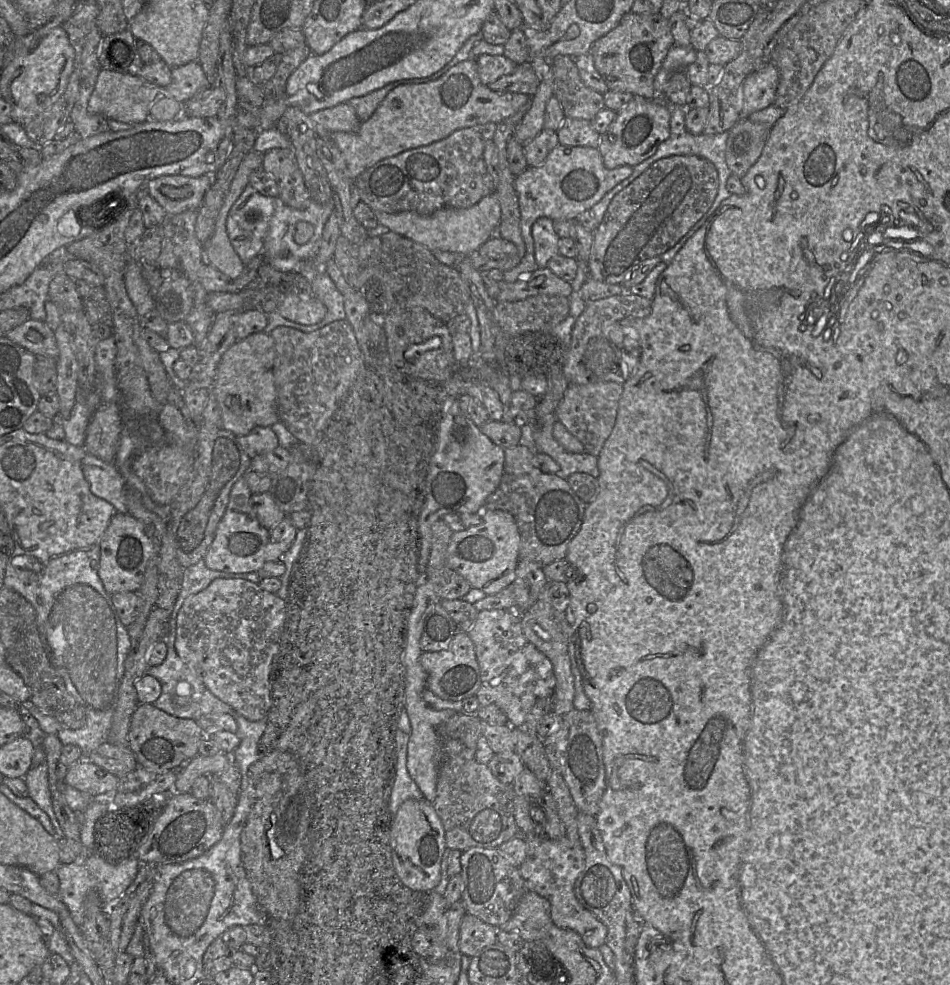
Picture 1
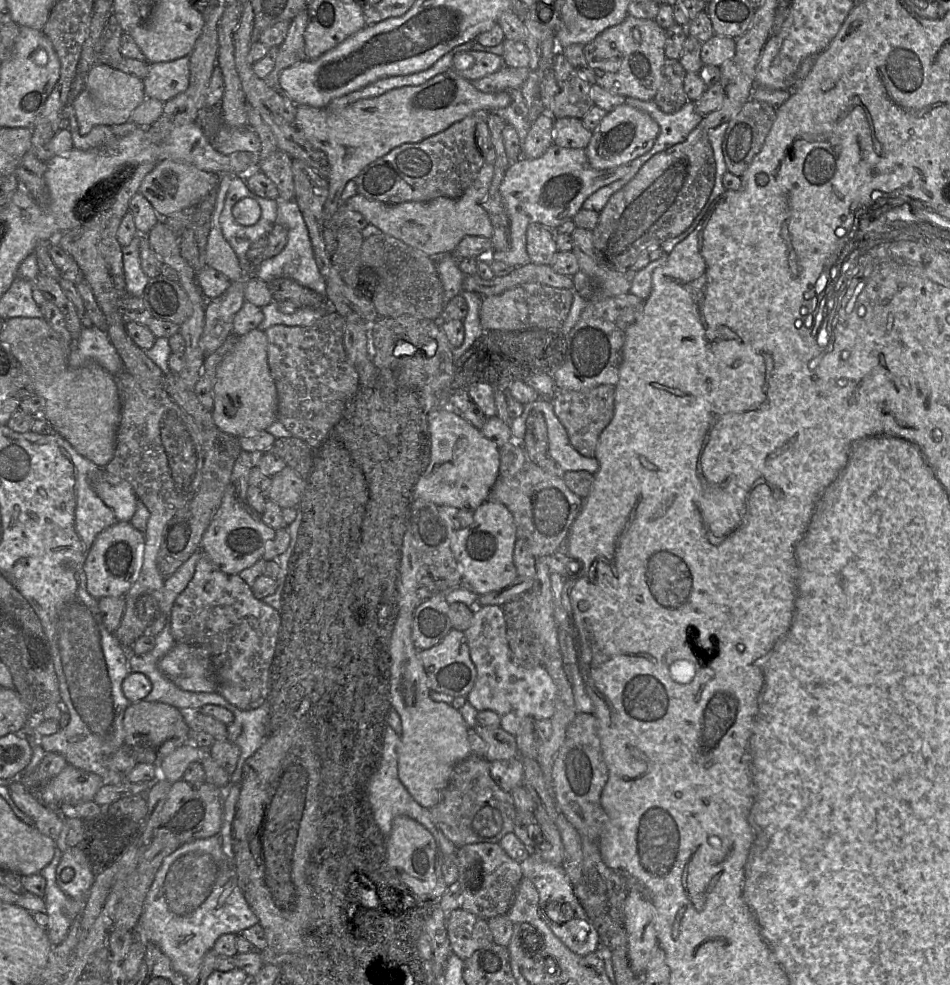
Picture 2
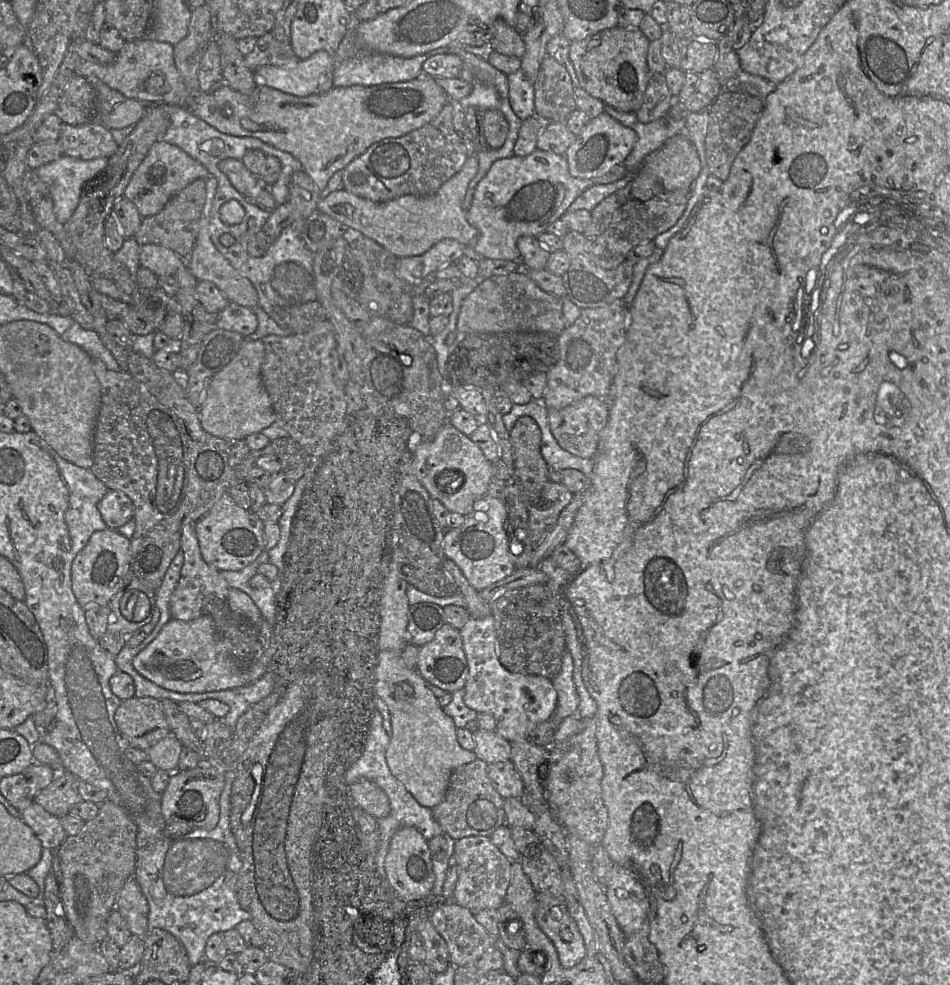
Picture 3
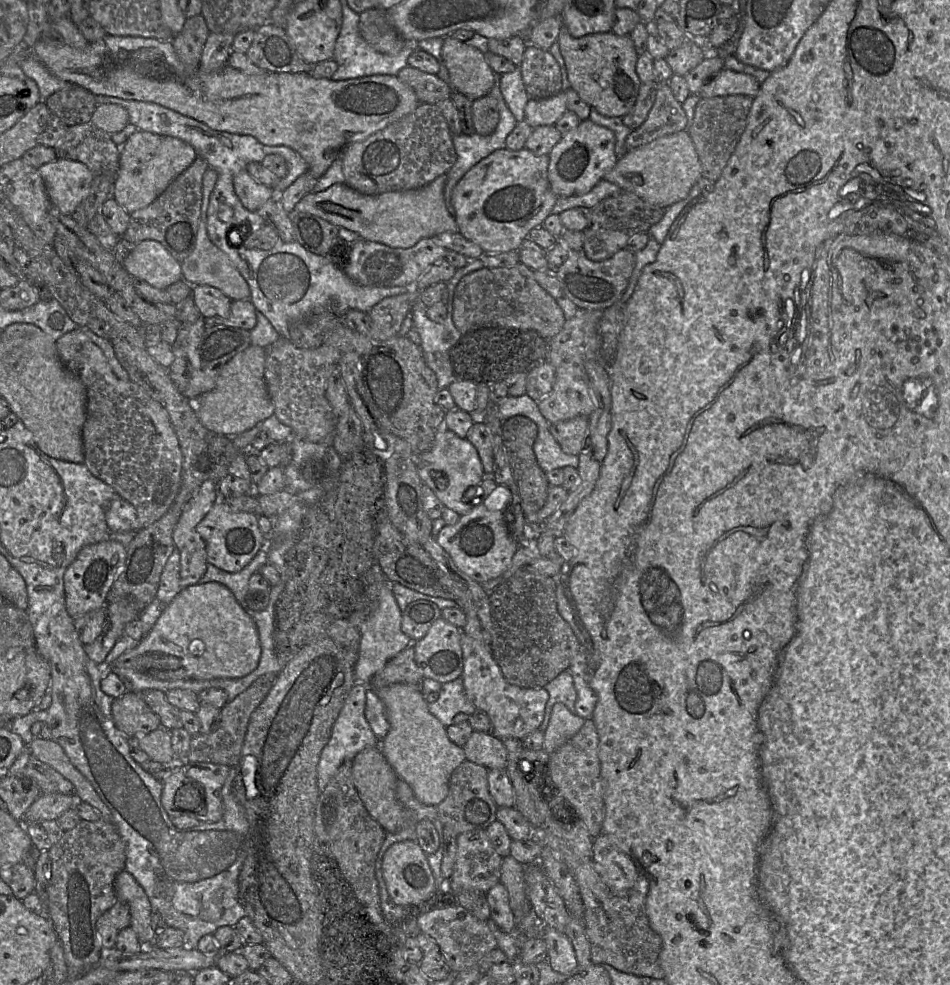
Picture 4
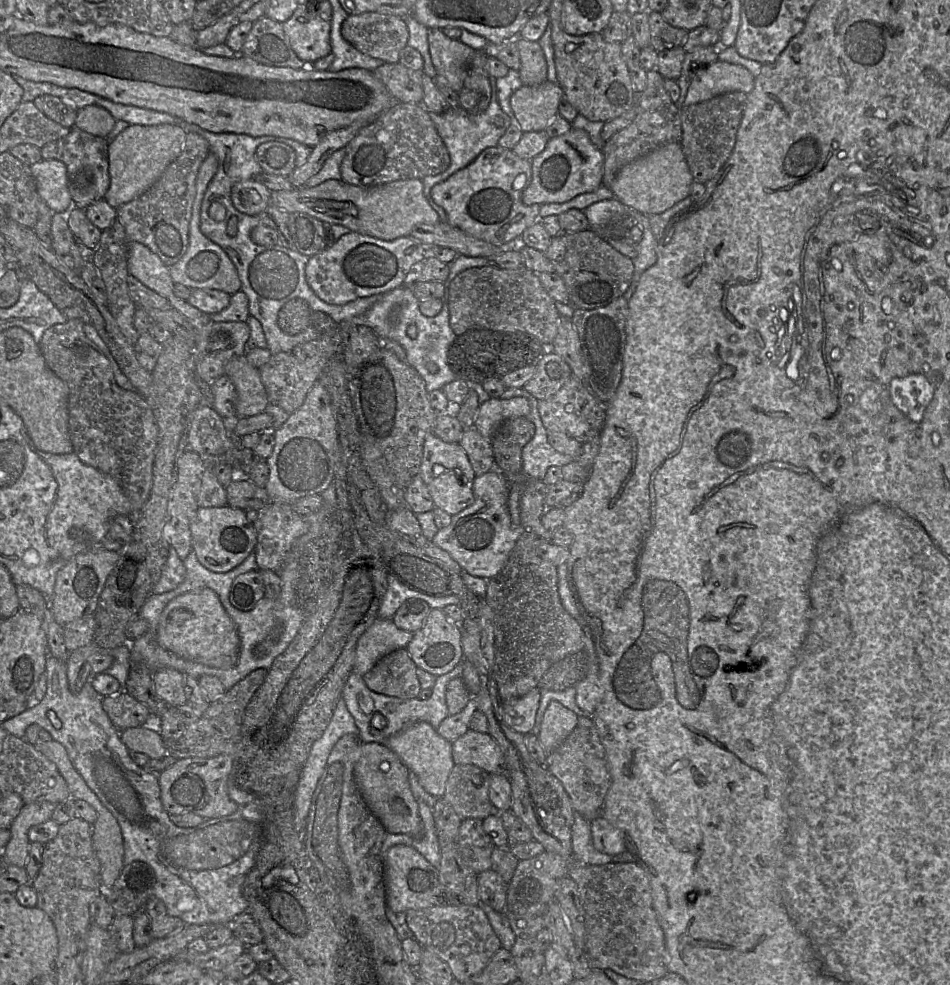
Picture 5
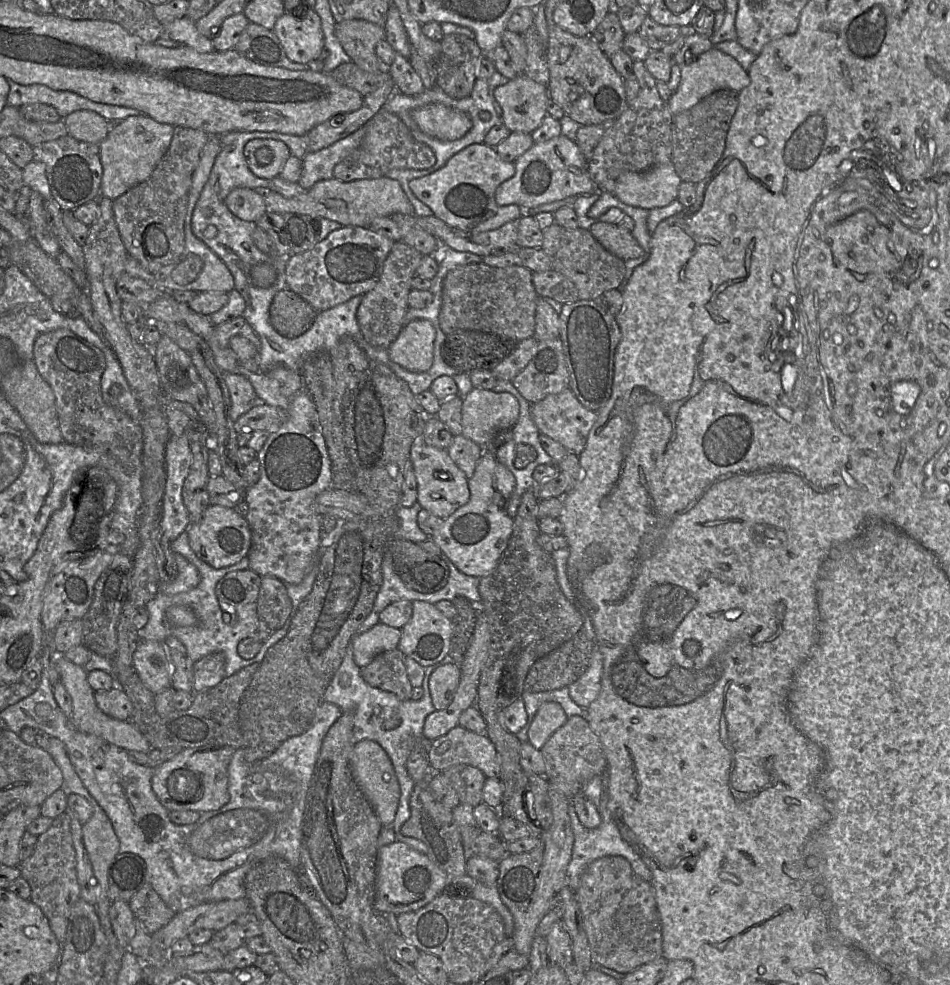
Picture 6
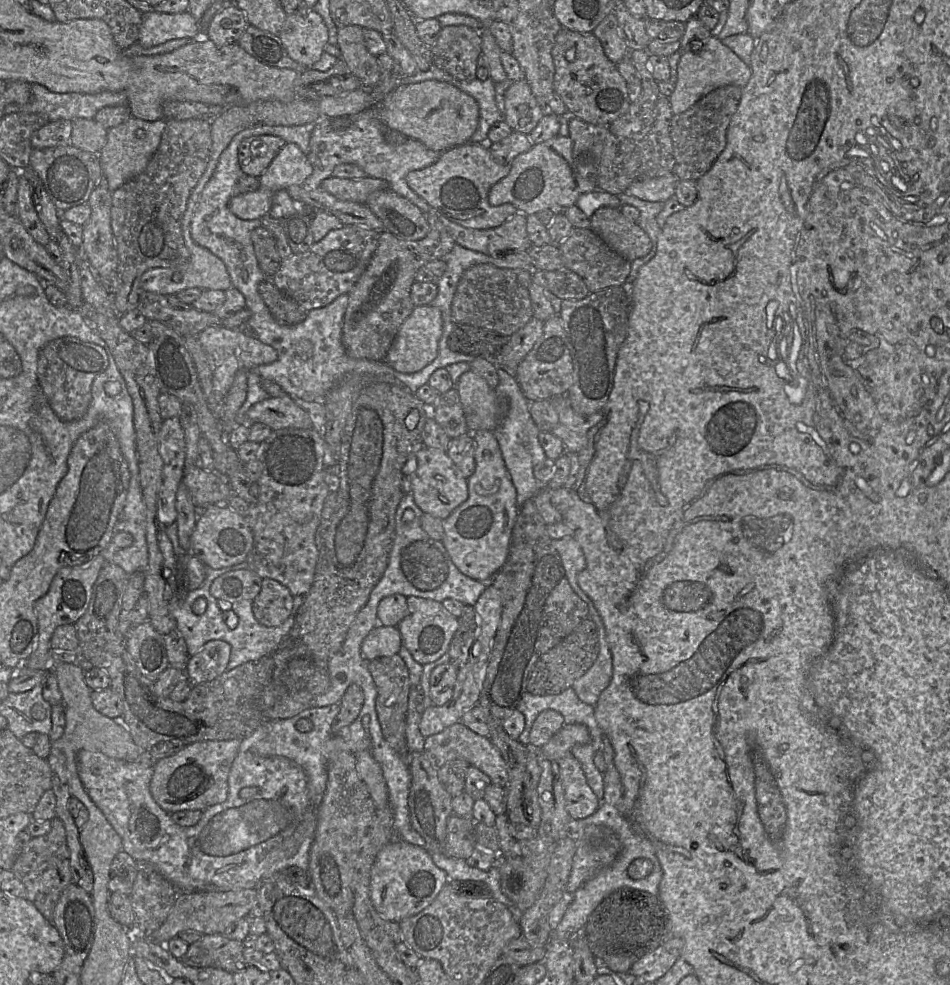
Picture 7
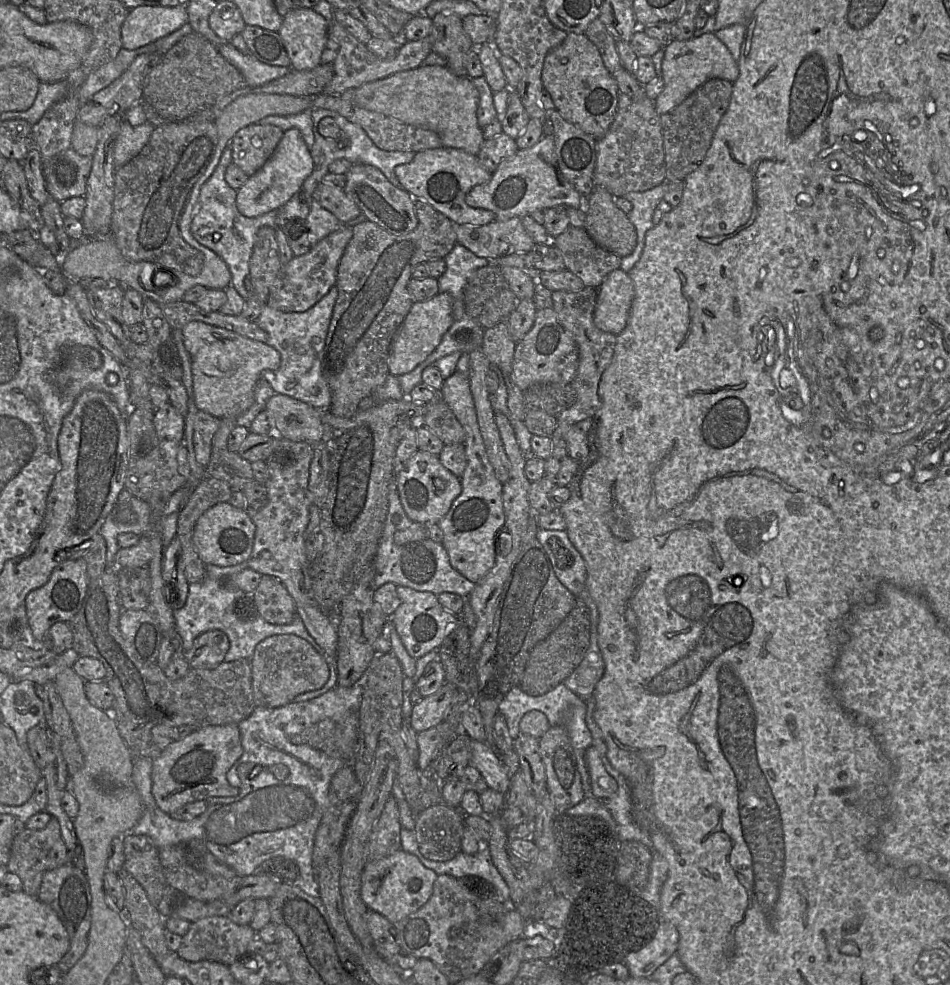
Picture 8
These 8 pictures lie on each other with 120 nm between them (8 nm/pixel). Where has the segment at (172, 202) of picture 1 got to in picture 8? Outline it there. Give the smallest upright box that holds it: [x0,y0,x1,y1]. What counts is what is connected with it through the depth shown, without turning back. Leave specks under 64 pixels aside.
[113,121,156,170]

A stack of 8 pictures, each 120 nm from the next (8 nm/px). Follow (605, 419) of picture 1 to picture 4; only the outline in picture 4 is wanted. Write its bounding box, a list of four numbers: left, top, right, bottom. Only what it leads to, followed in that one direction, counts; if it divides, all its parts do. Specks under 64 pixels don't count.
[550,416,589,456]

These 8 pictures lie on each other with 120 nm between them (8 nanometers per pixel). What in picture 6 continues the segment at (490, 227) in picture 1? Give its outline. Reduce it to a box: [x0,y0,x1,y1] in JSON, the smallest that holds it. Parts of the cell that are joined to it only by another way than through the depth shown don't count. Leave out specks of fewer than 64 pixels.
[254,176,416,228]

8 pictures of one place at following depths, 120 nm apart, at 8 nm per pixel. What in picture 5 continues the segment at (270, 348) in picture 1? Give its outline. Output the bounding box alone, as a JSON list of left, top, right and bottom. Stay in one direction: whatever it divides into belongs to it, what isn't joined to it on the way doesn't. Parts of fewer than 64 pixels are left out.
[224,351,269,418]

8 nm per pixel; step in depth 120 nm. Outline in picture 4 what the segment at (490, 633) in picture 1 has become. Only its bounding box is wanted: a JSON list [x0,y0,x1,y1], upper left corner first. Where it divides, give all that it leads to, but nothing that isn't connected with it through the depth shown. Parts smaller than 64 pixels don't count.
[461,631,549,740]

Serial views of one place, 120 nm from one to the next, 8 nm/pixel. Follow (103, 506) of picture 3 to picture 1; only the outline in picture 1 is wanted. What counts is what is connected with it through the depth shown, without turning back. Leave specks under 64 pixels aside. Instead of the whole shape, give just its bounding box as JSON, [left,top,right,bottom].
[82,453,128,513]

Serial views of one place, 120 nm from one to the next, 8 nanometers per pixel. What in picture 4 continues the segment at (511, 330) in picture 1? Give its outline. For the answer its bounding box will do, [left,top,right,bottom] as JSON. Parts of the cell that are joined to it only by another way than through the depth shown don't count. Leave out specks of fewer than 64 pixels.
[453,262,565,339]

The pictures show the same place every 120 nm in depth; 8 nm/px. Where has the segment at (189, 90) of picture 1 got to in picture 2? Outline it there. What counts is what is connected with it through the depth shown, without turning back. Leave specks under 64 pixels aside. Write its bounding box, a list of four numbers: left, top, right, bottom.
[143,56,189,102]

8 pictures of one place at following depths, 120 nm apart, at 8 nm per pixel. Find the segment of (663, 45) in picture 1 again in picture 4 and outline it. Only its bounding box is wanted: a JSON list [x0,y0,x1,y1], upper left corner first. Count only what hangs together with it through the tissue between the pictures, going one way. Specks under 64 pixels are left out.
[557,25,641,118]

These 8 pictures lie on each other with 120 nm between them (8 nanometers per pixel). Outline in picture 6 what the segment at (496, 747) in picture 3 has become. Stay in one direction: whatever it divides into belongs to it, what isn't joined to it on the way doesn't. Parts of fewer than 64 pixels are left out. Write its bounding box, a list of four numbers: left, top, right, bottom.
[427,725,501,778]

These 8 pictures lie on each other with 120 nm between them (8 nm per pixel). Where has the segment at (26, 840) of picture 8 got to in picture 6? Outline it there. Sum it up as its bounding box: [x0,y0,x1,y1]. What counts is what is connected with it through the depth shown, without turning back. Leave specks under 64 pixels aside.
[19,813,81,945]

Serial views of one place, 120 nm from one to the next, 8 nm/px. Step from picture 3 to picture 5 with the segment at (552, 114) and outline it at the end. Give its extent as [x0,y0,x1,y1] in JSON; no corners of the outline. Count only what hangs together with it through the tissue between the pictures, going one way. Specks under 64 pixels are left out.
[516,36,547,86]

